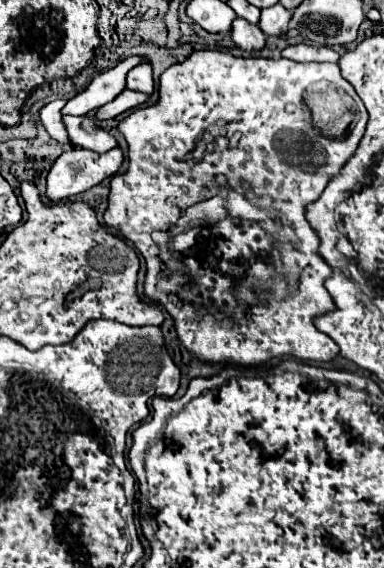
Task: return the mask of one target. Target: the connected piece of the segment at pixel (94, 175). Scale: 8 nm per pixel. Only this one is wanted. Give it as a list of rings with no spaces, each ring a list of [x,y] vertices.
[[[119,147],[99,155],[89,149],[71,149],[57,157],[49,171],[49,181],[57,181],[57,201],[79,195],[105,177],[113,177],[123,163]]]

